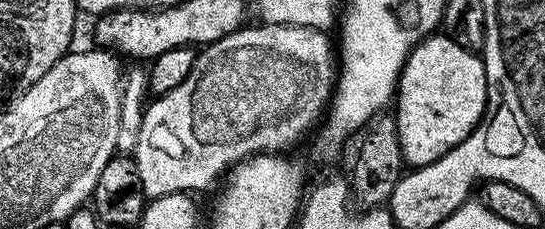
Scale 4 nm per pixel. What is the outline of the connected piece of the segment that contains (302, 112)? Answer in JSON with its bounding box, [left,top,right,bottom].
[131,22,335,200]

